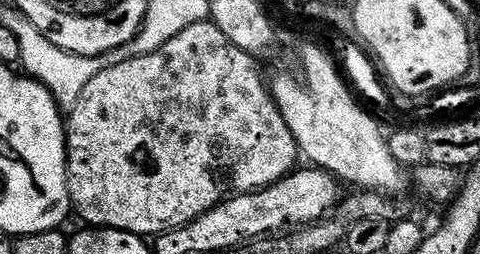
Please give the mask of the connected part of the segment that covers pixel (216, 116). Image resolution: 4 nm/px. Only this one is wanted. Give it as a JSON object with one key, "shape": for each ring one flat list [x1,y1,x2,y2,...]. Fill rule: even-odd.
{"shape":[[202,18,190,25,184,25,174,37,156,48,154,52,128,57,119,64,110,65,100,70,80,90,80,95,64,115,66,129,66,184,68,185,68,197,73,214,82,218,83,224,92,227,111,227,112,229,124,229,143,237,159,235,161,231,171,231,174,227,184,225,200,213,212,209,223,199,238,195,242,191,256,191,259,187,267,187,269,183,275,183,278,179,295,170,299,162,300,154,292,133,281,117,281,111,274,103,270,95,267,80,258,72,255,56,247,51,241,51,220,29,211,23,209,18]]}

